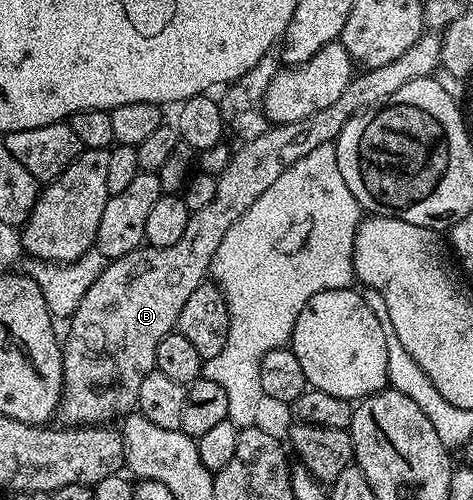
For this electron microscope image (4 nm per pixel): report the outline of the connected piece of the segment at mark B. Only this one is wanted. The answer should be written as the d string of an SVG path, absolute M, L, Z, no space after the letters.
M422 34L417 39L415 46L395 62L387 62L378 68L370 68L356 75L352 82L343 90L327 110L315 110L315 114L307 114L307 118L299 118L299 122L290 124L273 124L265 133L259 135L254 141L244 141L241 149L234 151L229 157L227 170L216 177L217 193L207 206L202 209L195 209L189 213L187 230L183 230L183 238L175 242L175 246L163 246L162 248L151 248L142 246L136 248L131 254L127 254L118 260L110 260L105 269L92 282L91 288L83 294L78 308L72 316L68 317L69 333L64 333L61 346L61 357L63 358L63 386L61 387L61 403L59 405L59 416L62 416L64 423L69 426L101 426L112 418L116 412L129 414L137 407L139 398L139 386L147 374L156 369L155 350L159 342L169 332L174 331L177 326L177 319L183 310L183 302L195 294L199 285L206 283L211 272L211 265L215 258L215 250L219 250L219 242L227 238L227 230L239 222L247 210L279 178L290 168L299 162L299 158L307 158L311 150L319 150L319 146L333 144L338 134L347 126L347 122L360 112L366 112L369 108L377 108L395 94L407 82L415 82L415 78L433 76L442 67L441 63L441 41L442 37L437 34Z

